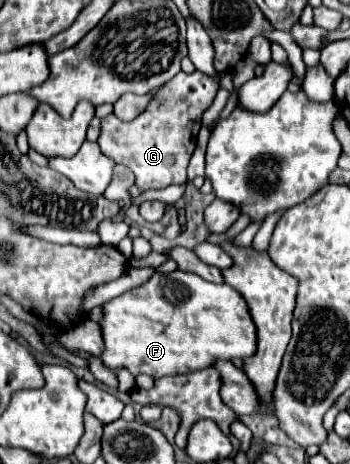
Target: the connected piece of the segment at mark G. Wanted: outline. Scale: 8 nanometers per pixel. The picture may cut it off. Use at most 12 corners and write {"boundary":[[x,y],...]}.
{"boundary":[[179,72],[99,146],[141,190],[187,183],[219,78]]}

